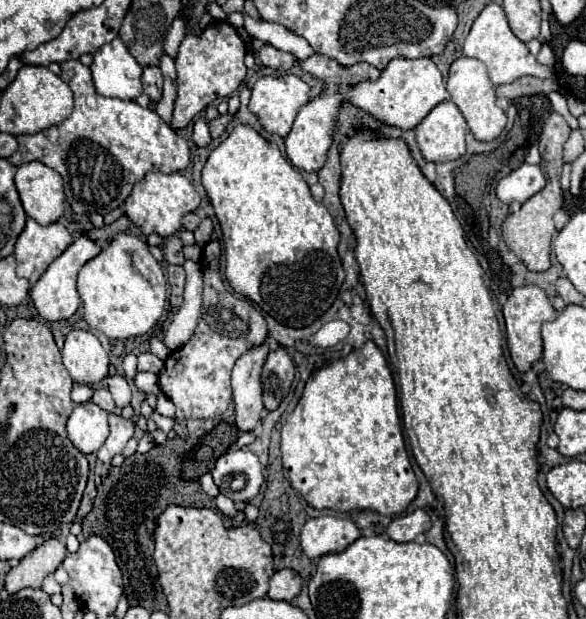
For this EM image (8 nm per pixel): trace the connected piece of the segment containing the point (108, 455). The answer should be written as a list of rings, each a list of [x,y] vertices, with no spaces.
[[[109,413],[109,437],[103,443],[103,447],[97,451],[97,459],[103,463],[109,463],[117,453],[123,451],[125,443],[133,437],[135,433],[135,423],[131,419],[125,419],[121,415]]]

